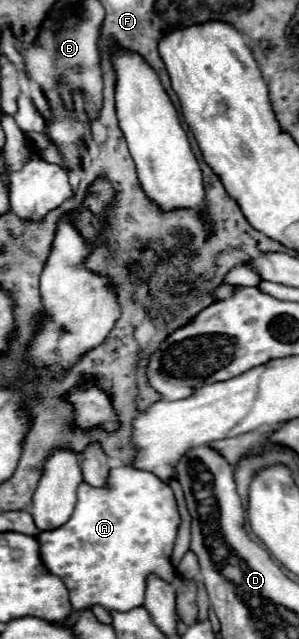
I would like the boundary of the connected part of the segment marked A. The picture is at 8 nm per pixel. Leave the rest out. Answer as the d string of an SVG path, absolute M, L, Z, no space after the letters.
M130 466L112 468L108 480L102 488L94 488L82 482L76 490L76 508L62 528L46 530L38 534L42 564L58 576L70 592L70 602L74 610L92 610L92 606L102 606L108 612L126 612L142 606L146 590L146 578L150 574L160 576L166 582L176 580L170 556L180 526L178 504L174 492L168 484L162 484L158 476L144 470L134 470Z

